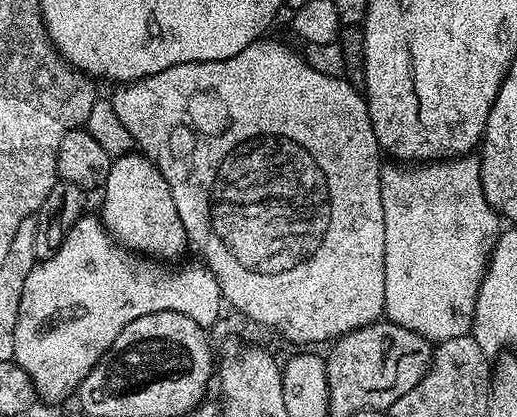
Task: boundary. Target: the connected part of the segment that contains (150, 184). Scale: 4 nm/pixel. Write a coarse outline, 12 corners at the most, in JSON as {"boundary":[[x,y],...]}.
{"boundary":[[114,158],[99,217],[119,245],[165,264],[189,237],[163,172]]}

